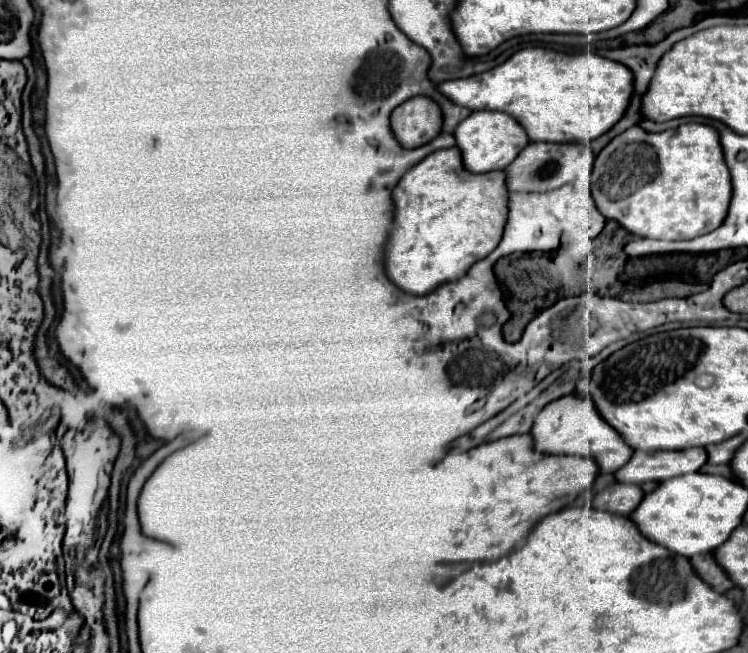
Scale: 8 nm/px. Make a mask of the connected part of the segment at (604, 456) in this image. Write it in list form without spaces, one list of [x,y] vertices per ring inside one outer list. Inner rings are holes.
[[[566,395],[552,403],[548,403],[536,417],[536,423],[530,431],[534,435],[534,447],[540,453],[552,455],[584,455],[594,457],[600,473],[614,473],[618,471],[628,459],[632,457],[632,447],[622,439],[622,435],[608,425],[602,415],[598,413],[594,401],[580,399],[578,395]]]

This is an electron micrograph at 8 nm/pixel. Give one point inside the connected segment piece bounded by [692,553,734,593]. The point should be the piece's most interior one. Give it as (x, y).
(705, 565)

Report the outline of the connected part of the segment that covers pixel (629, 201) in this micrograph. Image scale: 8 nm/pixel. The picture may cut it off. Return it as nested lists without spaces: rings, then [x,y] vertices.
[[[686,123],[662,133],[648,133],[642,127],[630,127],[616,135],[596,157],[592,171],[592,195],[608,219],[616,219],[630,233],[650,239],[694,239],[718,229],[730,207],[732,181],[724,161],[718,131],[702,123]]]

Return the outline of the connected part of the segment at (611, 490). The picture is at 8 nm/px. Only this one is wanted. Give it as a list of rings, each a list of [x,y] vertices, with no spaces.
[[[612,483],[604,491],[600,491],[600,497],[594,499],[594,505],[600,507],[602,511],[630,515],[640,505],[642,499],[644,499],[642,487],[630,483]]]

